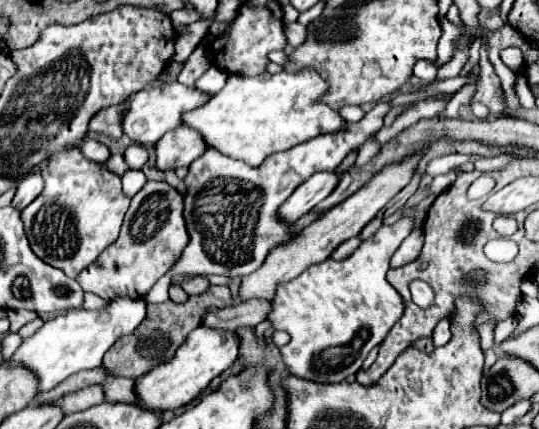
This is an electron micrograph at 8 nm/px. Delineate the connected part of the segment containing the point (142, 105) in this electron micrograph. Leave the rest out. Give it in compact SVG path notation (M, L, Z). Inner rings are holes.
M174 82L174 84L166 84L156 90L140 90L138 94L132 94L124 104L130 106L130 112L124 116L124 122L122 122L122 130L124 134L128 134L134 142L138 144L144 144L144 146L152 146L156 144L166 132L178 128L182 124L182 116L190 110L196 110L200 106L204 106L206 102L210 100L210 94L204 94L200 92L198 88L190 88L190 86L184 86L180 82Z

